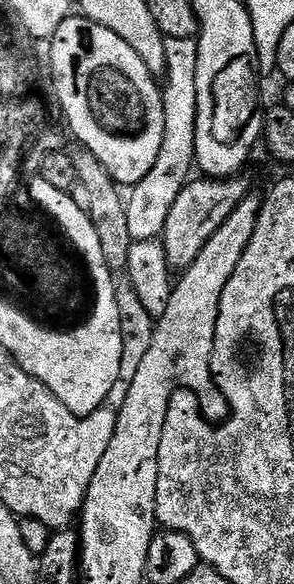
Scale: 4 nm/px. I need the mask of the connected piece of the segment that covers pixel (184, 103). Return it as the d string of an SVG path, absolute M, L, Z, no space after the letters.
M166 37L165 41L165 61L166 61L166 75L165 80L167 80L167 85L165 81L165 86L162 88L163 90L163 109L165 111L165 117L166 117L166 125L165 125L165 135L163 136L163 142L161 143L161 151L157 155L157 163L153 163L153 171L149 171L149 175L145 175L145 179L141 179L136 185L133 186L133 188L130 190L129 196L126 198L125 204L127 206L127 219L129 221L129 235L131 236L132 242L134 241L152 241L155 238L158 238L160 234L163 232L163 228L165 227L165 223L167 218L169 218L169 211L170 208L173 207L173 203L177 200L177 195L181 195L181 191L185 186L187 186L189 178L192 176L193 173L193 166L195 165L195 137L196 137L196 113L197 113L197 91L196 91L196 75L197 75L197 47L198 47L198 40L196 38L189 38L189 39L173 39L172 37Z

